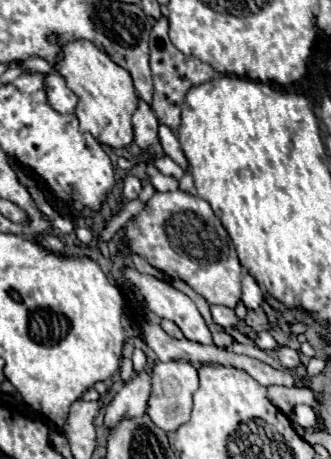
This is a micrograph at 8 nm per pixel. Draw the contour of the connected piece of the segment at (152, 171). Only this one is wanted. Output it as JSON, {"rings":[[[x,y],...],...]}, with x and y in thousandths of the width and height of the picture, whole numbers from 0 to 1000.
{"rings":[[[441,357],[441,383],[453,388],[453,397],[465,401],[465,410],[483,418],[508,418],[508,414],[532,414],[538,410],[538,392],[526,383],[502,383],[489,379],[471,362]]]}

